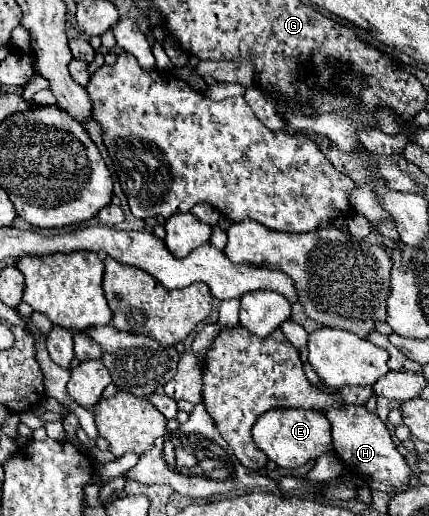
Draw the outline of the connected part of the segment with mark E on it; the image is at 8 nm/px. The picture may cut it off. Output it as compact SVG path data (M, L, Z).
M277 408L263 412L253 426L255 444L281 468L297 468L321 454L333 452L331 446L331 422L325 414L317 410L297 410L297 408Z

